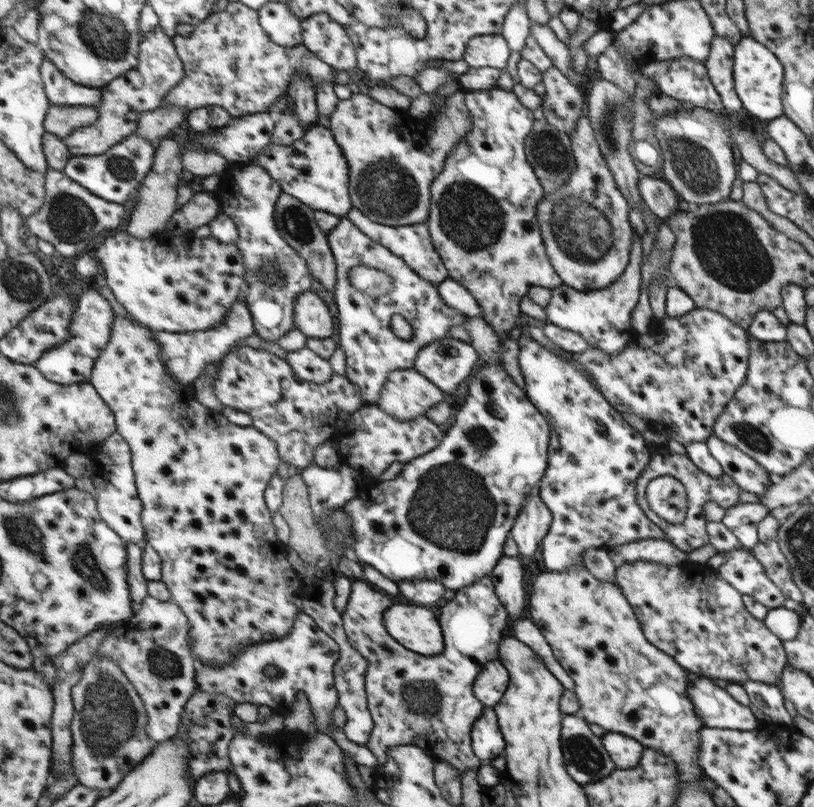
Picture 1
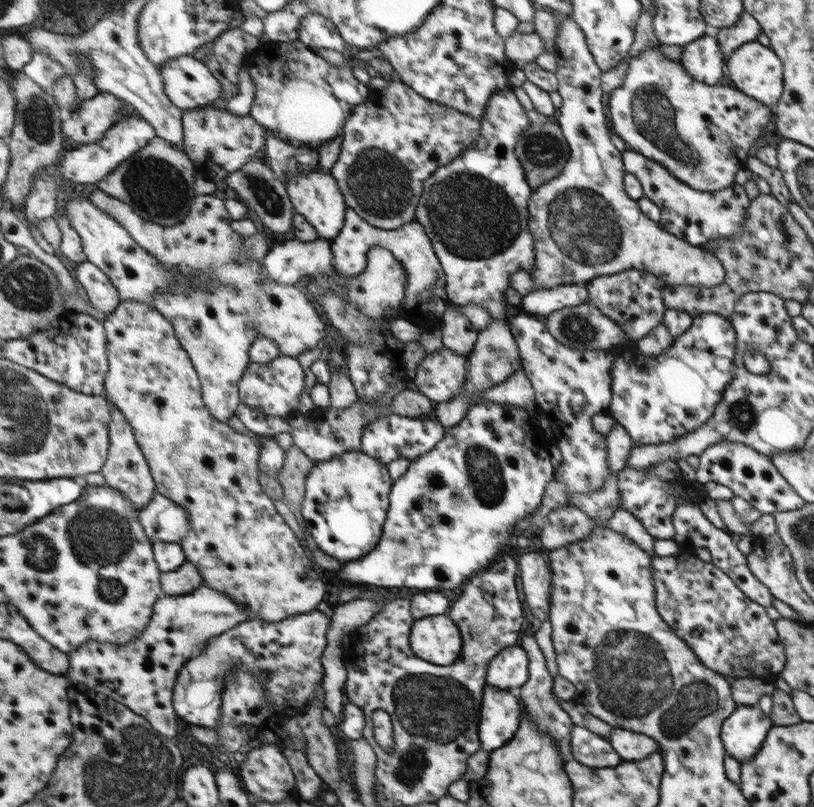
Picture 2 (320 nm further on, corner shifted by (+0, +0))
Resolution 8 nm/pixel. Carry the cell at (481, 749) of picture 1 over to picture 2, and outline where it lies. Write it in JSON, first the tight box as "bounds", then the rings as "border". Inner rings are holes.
{"bounds":[479,684,519,753],"border":[[[488,684],[484,686],[479,723],[480,749],[486,753],[508,745],[517,733],[519,704],[509,692],[501,692]]]}

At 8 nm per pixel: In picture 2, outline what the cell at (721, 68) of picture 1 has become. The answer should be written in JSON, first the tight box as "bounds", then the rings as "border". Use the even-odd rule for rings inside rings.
{"bounds":[717,12,762,60],"border":[[[747,12],[740,15],[735,25],[719,28],[717,35],[724,58],[728,60],[733,50],[741,44],[755,41],[757,35],[762,32],[760,24]]]}

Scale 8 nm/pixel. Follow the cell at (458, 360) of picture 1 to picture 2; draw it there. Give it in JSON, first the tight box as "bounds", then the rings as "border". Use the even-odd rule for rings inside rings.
{"bounds":[439,307,479,357],"border":[[[453,307],[444,310],[442,325],[439,329],[442,347],[459,356],[467,357],[479,336],[478,330],[469,318]]]}

